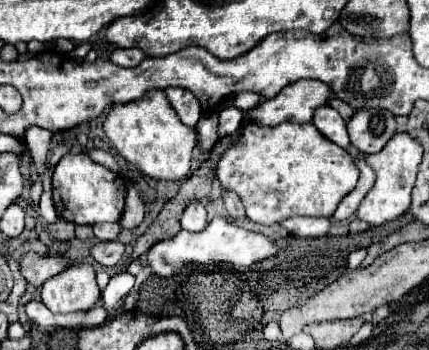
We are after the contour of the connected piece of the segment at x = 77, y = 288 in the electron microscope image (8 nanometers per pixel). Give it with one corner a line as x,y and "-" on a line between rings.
73,264
49,278
41,288
43,304
57,314
87,312
99,300
99,286
91,264

